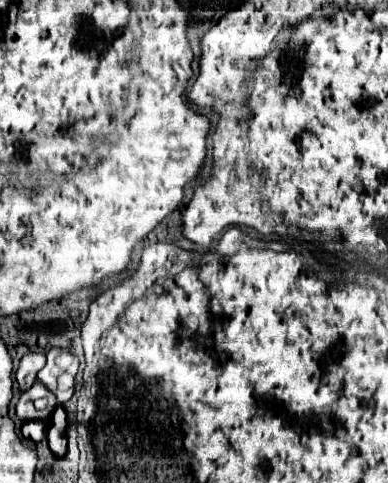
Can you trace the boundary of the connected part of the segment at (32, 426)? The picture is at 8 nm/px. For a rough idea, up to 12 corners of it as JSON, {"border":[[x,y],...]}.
{"border":[[29,420],[23,436],[35,442],[45,438],[45,422]]}

